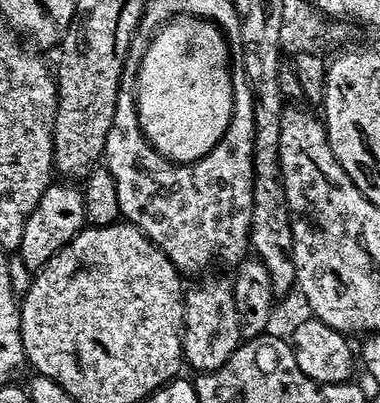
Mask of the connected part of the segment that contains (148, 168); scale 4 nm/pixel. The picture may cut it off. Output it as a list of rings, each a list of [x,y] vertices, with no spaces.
[[[244,76],[233,77],[232,88],[233,112],[229,127],[213,150],[196,162],[164,166],[163,155],[152,147],[140,130],[135,90],[118,92],[114,124],[110,124],[110,132],[106,132],[102,166],[110,172],[110,176],[114,176],[121,219],[137,226],[184,276],[198,273],[203,266],[210,265],[219,254],[232,264],[241,263],[250,254],[249,234],[254,200],[255,96],[252,95],[251,84]]]

